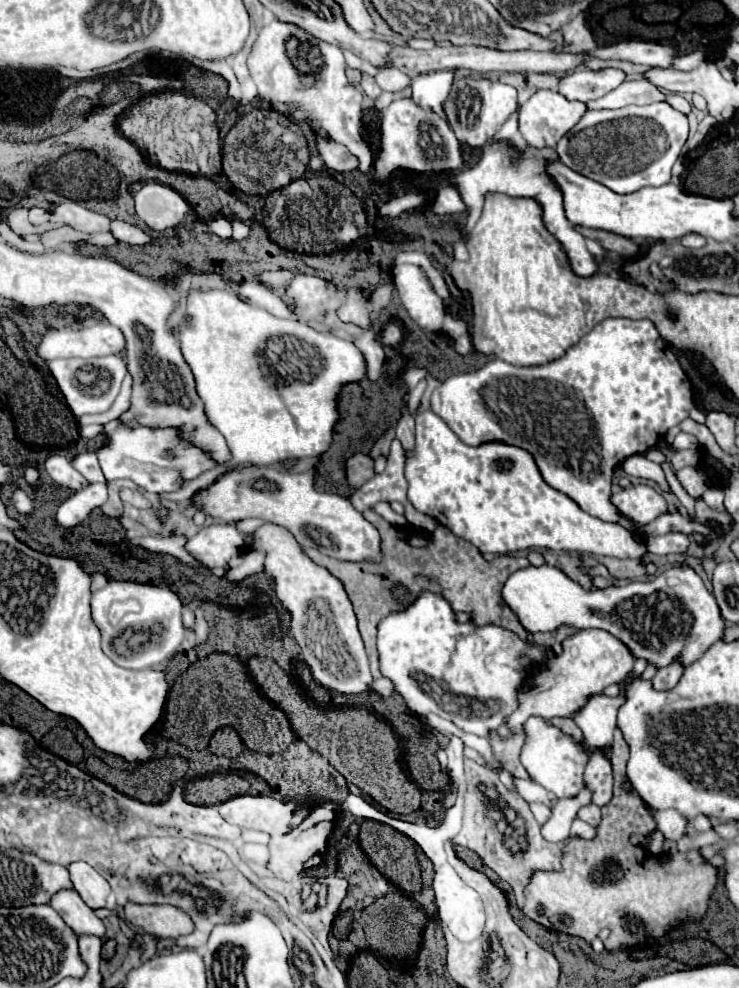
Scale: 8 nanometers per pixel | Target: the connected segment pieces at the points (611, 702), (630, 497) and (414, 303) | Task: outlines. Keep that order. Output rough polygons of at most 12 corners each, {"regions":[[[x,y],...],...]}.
{"regions":[[[594,694],[572,716],[590,752],[612,758],[622,698]],[[648,484],[612,494],[610,502],[648,524],[668,510],[664,496]],[[394,268],[396,290],[410,318],[438,332],[444,302],[424,270]]]}

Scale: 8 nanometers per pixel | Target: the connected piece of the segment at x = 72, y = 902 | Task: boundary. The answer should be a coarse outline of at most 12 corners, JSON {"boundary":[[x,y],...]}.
{"boundary":[[60,890],[50,906],[74,936],[104,938],[102,920],[76,890]]}

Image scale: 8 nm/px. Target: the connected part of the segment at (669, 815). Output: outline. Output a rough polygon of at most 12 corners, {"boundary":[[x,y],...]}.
{"boundary":[[652,810],[668,840],[686,836],[688,820],[676,810]]}

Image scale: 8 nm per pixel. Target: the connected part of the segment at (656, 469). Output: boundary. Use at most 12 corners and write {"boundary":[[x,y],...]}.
{"boundary":[[642,454],[622,462],[628,476],[654,480],[663,491],[671,491],[658,464]]}

